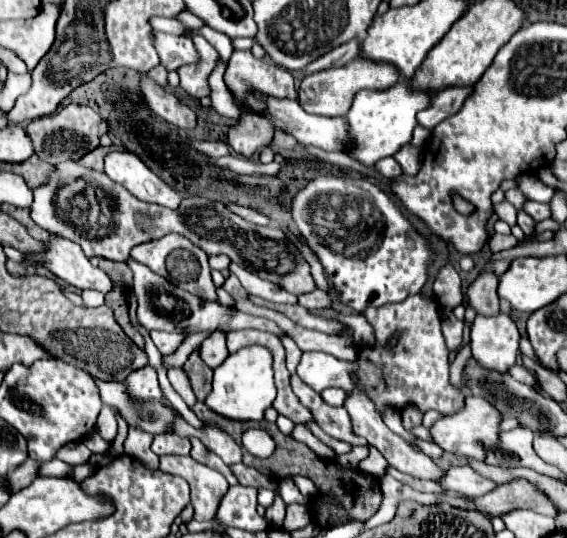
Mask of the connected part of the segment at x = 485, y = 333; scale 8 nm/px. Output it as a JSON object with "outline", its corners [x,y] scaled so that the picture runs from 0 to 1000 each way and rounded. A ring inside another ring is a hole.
{"outline":[[[892,582],[875,589],[843,586],[829,615],[829,649],[854,686],[896,693],[917,660],[914,608]]]}

